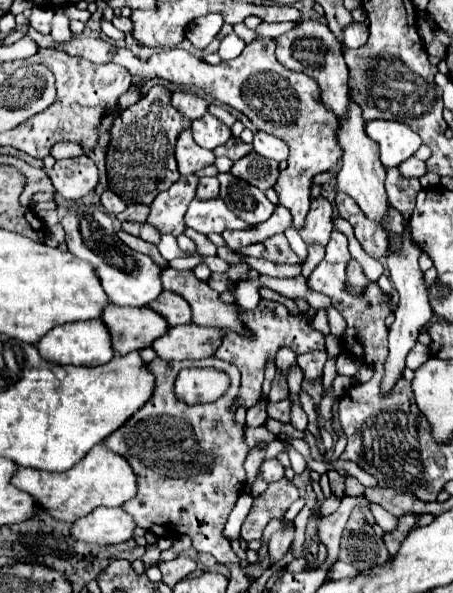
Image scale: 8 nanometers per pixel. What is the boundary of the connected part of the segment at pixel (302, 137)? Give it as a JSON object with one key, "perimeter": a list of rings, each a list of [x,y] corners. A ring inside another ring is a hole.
{"perimeter":[[[33,28],[27,30],[27,36],[31,40],[35,40],[37,46],[57,46],[59,50],[67,50],[67,54],[71,54],[71,56],[83,56],[85,60],[95,62],[95,64],[113,62],[113,64],[125,66],[133,74],[133,86],[127,94],[123,94],[123,98],[119,100],[119,106],[115,106],[115,110],[107,110],[107,114],[125,110],[127,106],[131,106],[139,100],[141,78],[159,76],[175,86],[183,86],[183,88],[195,86],[195,88],[203,90],[207,96],[243,112],[255,124],[257,130],[281,138],[289,146],[291,154],[287,160],[287,168],[277,178],[275,192],[279,196],[279,204],[283,204],[285,208],[291,210],[295,228],[299,228],[303,224],[303,218],[309,210],[309,188],[311,188],[313,176],[317,176],[325,170],[333,170],[343,156],[343,148],[337,142],[339,122],[321,104],[317,82],[313,78],[309,78],[307,74],[291,72],[283,64],[279,64],[279,60],[275,58],[275,44],[271,38],[259,38],[255,42],[247,44],[245,50],[237,58],[213,66],[213,64],[203,62],[201,58],[191,56],[189,52],[185,52],[181,48],[159,50],[147,62],[139,62],[131,54],[131,50],[111,44],[111,42],[105,42],[105,40],[99,40],[99,38],[77,36],[67,44],[57,44],[57,42],[53,42],[53,38],[49,34],[35,32]]]}

